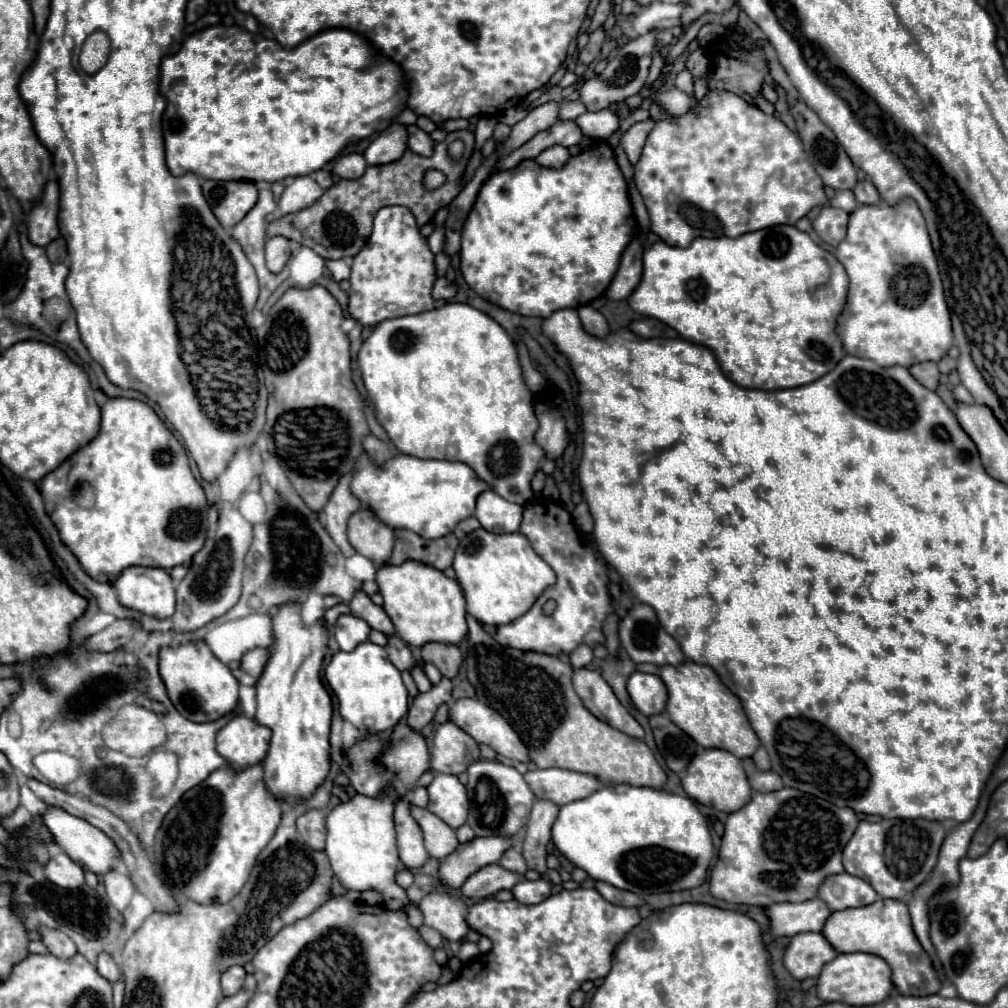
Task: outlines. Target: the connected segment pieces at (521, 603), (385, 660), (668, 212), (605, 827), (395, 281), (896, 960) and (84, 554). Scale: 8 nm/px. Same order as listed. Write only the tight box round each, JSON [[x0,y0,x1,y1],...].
[[453,527,557,625],[324,641,409,731],[635,93,829,247],[551,785,713,895],[349,205,433,325],[821,899,941,997],[39,397,209,583]]

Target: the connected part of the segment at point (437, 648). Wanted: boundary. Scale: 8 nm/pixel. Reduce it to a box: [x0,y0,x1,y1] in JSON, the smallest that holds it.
[421,643,463,679]

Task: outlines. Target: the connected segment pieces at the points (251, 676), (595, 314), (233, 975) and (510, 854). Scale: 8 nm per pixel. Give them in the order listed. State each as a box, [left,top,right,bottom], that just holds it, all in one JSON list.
[[239,647,267,685],[577,305,609,338],[221,965,245,995],[499,847,527,875]]

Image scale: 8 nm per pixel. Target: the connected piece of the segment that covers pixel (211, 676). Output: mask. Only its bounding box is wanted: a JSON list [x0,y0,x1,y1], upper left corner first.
[159,641,237,721]

